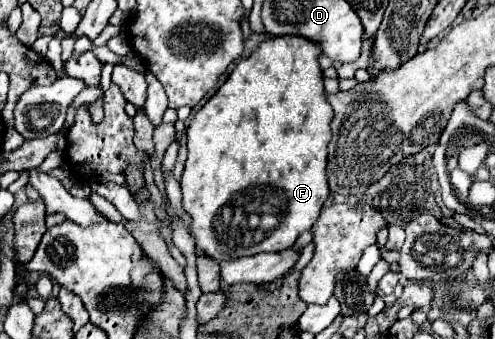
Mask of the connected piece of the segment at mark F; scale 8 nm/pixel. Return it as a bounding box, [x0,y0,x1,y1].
[180,36,332,260]

